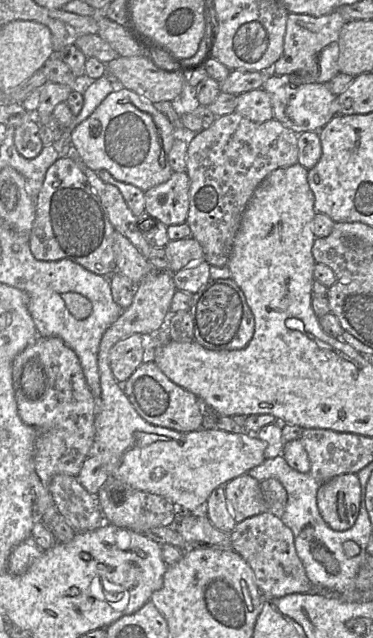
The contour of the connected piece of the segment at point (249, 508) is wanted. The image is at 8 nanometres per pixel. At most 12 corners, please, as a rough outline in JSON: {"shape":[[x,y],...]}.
{"shape":[[249,474],[223,487],[236,523],[267,511]]}

